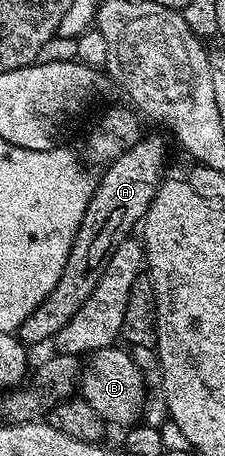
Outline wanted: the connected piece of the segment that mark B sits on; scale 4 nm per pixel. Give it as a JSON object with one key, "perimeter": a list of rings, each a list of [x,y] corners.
{"perimeter":[[[111,346],[101,348],[99,351],[92,353],[88,357],[87,368],[83,370],[79,390],[82,399],[91,406],[97,414],[99,414],[103,421],[107,424],[119,425],[119,428],[132,427],[142,415],[144,411],[145,397],[147,395],[147,382],[143,379],[142,372],[138,369],[137,364],[132,358],[132,353],[126,349],[121,350],[119,346]]]}

